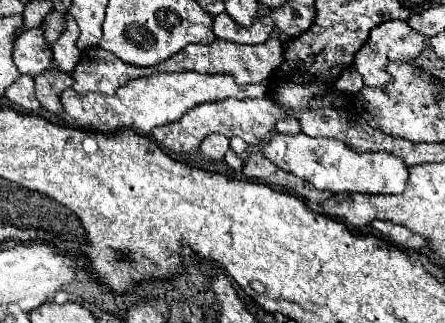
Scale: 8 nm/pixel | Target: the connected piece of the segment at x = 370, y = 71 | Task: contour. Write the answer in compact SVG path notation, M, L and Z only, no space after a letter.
M389 20L389 22L379 24L377 28L371 30L369 40L367 40L365 46L355 54L353 66L355 66L355 70L363 76L365 86L385 86L385 84L391 82L389 74L385 72L385 66L387 66L389 62L393 62L393 60L409 62L411 58L419 56L423 48L425 48L425 36L423 36L423 34L413 32L405 20Z

